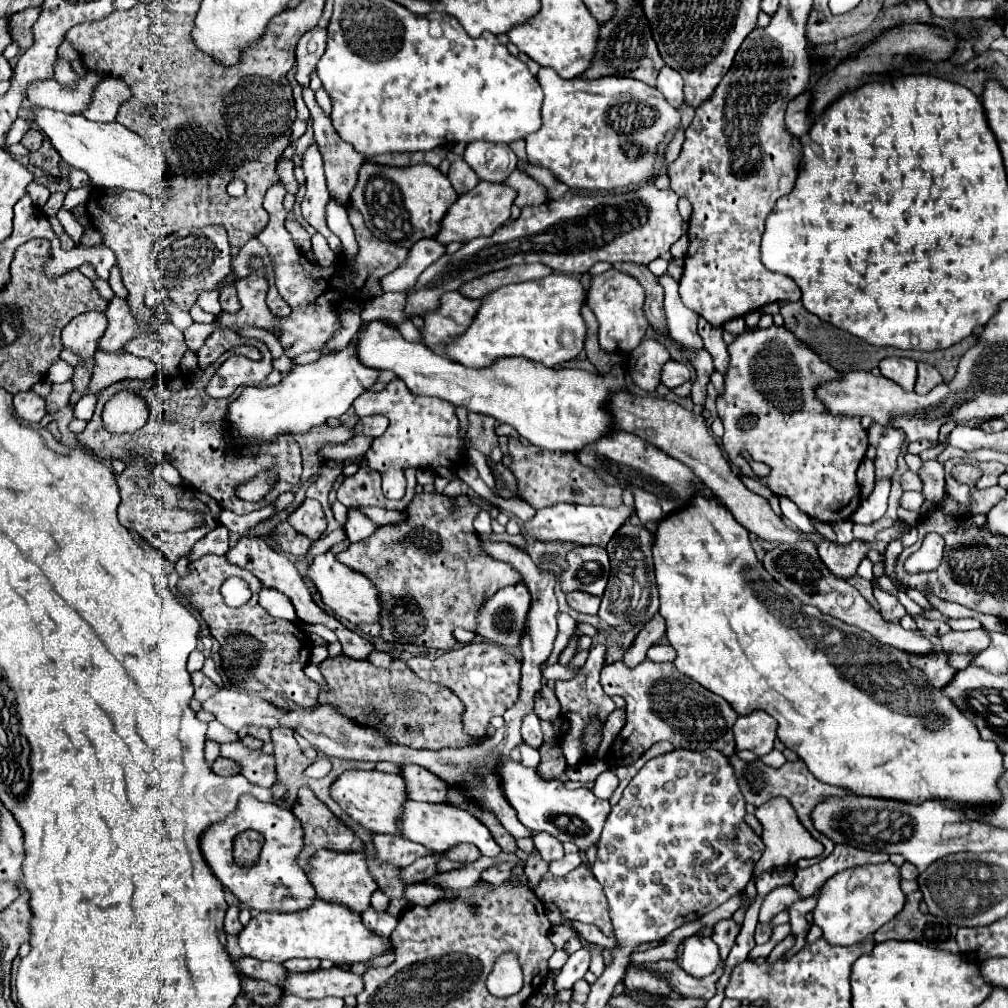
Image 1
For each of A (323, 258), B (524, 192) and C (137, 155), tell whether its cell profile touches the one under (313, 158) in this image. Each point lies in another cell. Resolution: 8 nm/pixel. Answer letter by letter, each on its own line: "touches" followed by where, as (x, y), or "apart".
A: touches (327, 242)
B: apart
C: apart

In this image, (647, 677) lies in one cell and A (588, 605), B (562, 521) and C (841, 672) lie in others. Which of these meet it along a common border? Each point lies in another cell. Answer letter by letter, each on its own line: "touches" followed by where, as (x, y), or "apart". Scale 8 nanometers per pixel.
A: apart
B: apart
C: touches (705, 687)

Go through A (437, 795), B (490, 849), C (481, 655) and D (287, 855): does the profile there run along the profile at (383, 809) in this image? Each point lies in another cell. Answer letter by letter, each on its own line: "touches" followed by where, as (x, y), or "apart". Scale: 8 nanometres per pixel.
A: touches (404, 785)
B: touches (399, 815)
C: apart
D: apart

